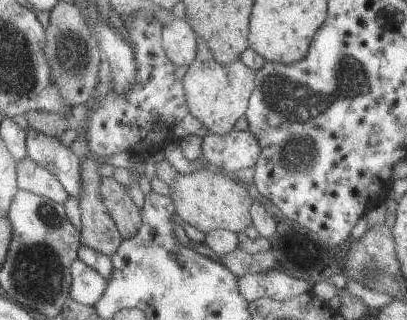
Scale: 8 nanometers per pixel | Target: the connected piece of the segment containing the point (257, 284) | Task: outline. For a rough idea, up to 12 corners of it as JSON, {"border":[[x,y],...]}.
{"border":[[276,272],[240,277],[247,301],[285,301],[311,292],[312,283]]}

